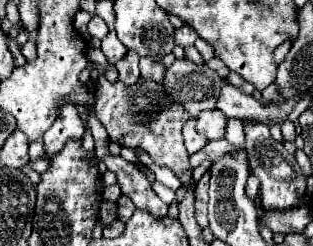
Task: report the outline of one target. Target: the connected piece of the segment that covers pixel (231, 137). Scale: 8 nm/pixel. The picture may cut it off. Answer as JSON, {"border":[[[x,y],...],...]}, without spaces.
{"border":[[[228,119],[225,131],[225,139],[229,143],[245,149],[245,136],[242,121],[240,119]]]}

